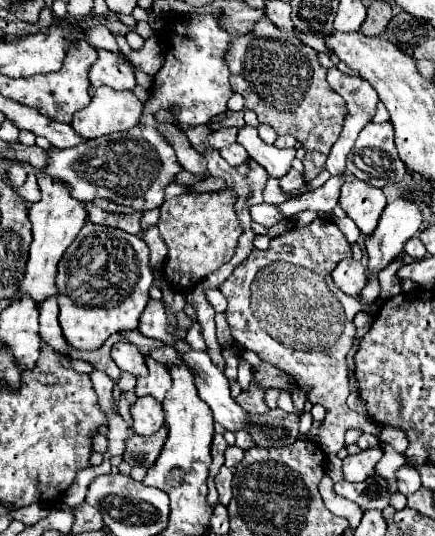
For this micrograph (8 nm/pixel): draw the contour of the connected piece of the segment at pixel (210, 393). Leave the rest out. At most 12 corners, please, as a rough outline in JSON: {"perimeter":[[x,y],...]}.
{"perimeter":[[206,351],[180,353],[198,377],[198,393],[228,431],[250,433],[246,409]]}

